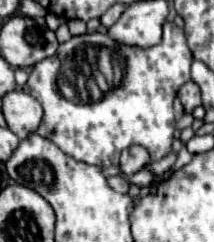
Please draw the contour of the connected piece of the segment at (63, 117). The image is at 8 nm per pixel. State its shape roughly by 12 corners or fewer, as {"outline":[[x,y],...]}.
{"outline":[[184,30],[124,46],[122,84],[70,100],[38,62],[24,86],[40,136],[108,166],[132,144],[170,152],[174,96],[194,60]]}

